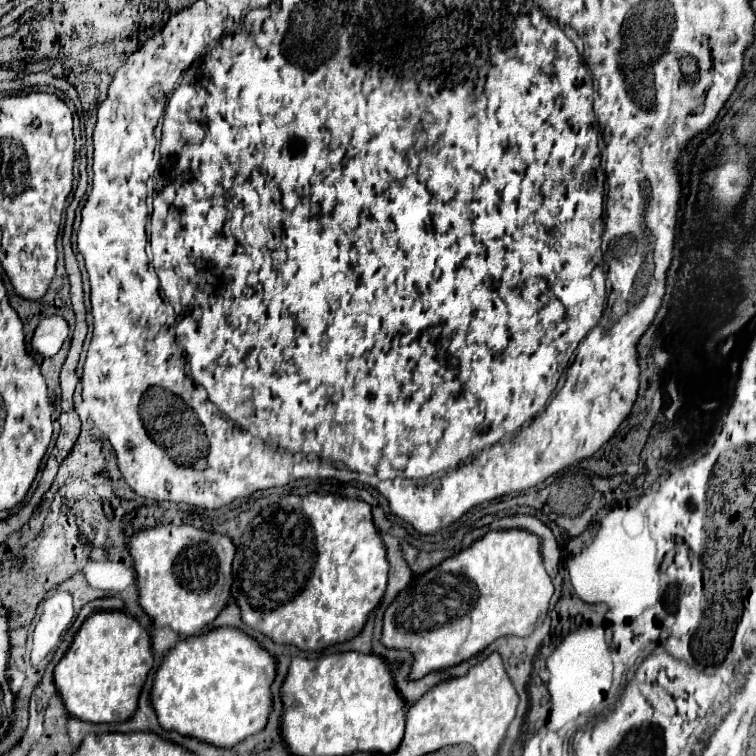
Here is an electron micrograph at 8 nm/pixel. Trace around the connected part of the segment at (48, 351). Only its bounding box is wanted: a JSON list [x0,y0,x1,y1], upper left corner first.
[30,316,68,358]

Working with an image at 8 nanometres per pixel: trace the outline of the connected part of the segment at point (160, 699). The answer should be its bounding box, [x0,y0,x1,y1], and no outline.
[150,628,274,748]

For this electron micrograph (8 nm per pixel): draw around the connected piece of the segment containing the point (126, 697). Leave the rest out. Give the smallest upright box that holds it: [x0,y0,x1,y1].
[54,610,152,722]

